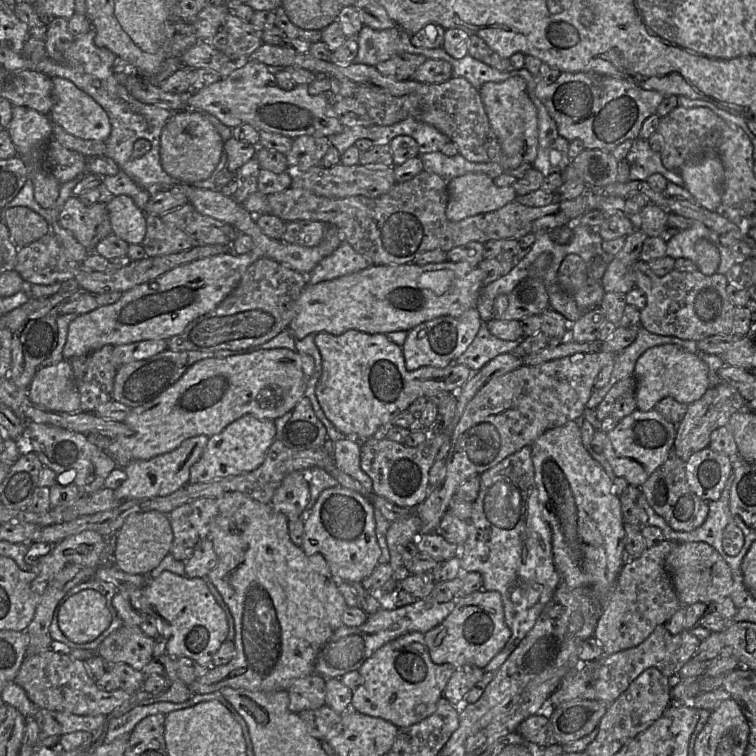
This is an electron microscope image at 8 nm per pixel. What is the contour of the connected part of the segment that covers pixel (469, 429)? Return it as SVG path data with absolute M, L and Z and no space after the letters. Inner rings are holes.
M601 351L581 353L537 365L522 365L502 376L489 380L482 386L467 403L459 422L452 432L443 479L437 485L429 488L426 500L414 509L415 514L420 519L419 533L429 534L437 529L457 488L467 478L479 476L509 455L531 445L547 430L563 426L570 421L583 417L599 372L604 366L615 361L616 354L618 353Z

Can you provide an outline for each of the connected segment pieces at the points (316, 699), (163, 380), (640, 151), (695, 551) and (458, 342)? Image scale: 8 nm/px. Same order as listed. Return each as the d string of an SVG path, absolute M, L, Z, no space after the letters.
M316 673L294 680L287 688L290 698L289 709L298 714L325 705L326 680Z
M166 349L148 359L123 364L116 370L111 400L130 408L144 405L176 383L183 374L197 361L213 358L214 352L172 351Z
M637 138L625 160L630 165L629 178L632 181L646 181L650 175L660 173L669 182L685 187L680 173L664 167L661 154L651 149L648 139Z
M705 542L678 544L667 556L665 568L670 575L678 599L683 607L730 597L733 579L730 567L721 555Z
M471 308L459 317L441 316L415 326L407 332L405 342L401 347L405 368L408 371L413 371L420 367L447 367L473 341L480 328L481 321L477 309Z

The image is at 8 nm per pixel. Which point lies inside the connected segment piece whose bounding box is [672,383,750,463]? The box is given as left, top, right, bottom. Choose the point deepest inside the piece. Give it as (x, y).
(713, 410)

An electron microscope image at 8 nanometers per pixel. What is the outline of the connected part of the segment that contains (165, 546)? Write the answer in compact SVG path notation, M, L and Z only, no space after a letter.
M159 511L132 514L115 535L114 565L125 573L149 577L149 573L170 553L172 542L173 532L166 514Z

